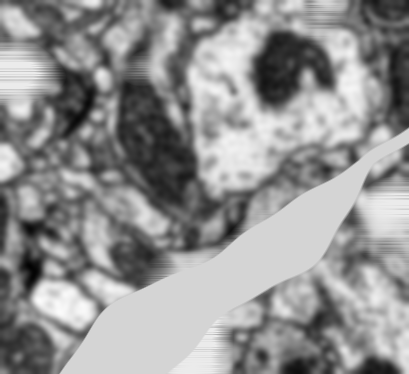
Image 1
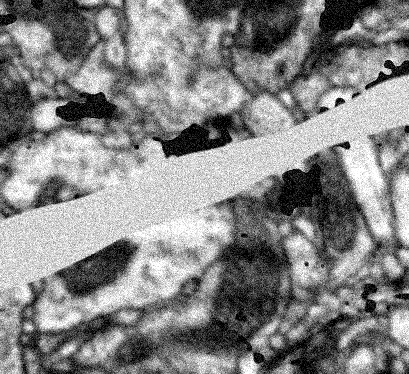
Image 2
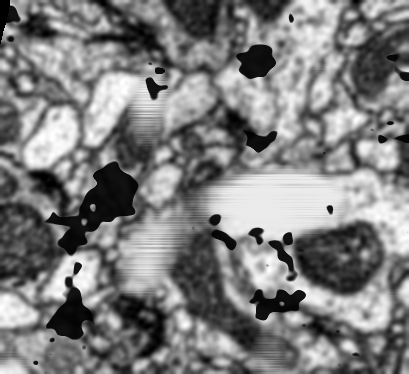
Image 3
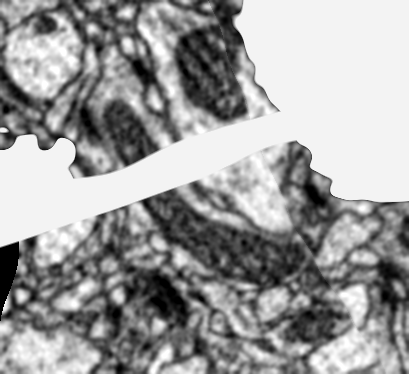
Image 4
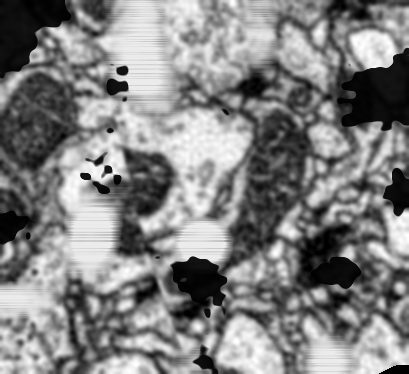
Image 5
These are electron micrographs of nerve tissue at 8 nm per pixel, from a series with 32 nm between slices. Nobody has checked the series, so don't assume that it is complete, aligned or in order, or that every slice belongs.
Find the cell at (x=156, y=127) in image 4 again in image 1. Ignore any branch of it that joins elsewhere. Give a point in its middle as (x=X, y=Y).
(x=144, y=133)

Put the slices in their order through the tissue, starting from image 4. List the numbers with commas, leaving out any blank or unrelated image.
4, 5, 3, 2, 1

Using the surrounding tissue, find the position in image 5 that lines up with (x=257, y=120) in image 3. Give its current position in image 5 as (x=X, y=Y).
(x=232, y=75)

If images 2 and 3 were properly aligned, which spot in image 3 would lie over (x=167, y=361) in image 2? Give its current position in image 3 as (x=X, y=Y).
(x=250, y=356)

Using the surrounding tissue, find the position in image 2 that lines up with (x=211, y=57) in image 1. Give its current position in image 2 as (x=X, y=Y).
(x=142, y=293)

